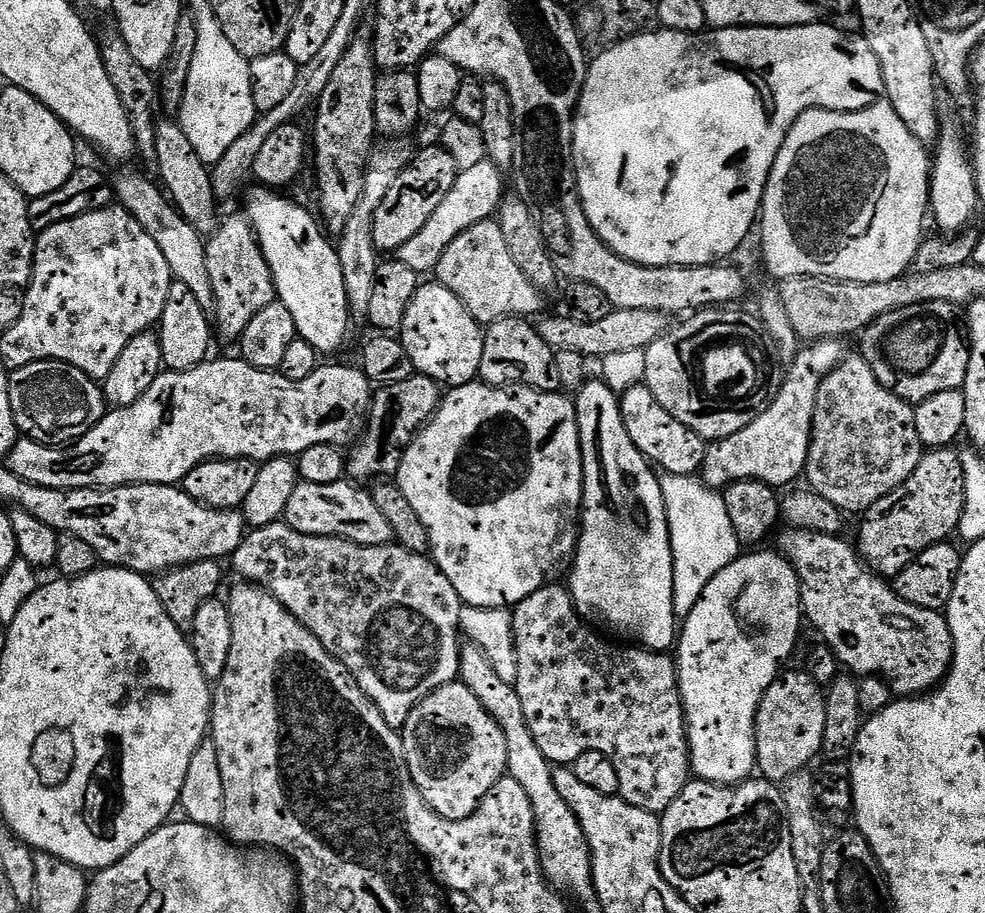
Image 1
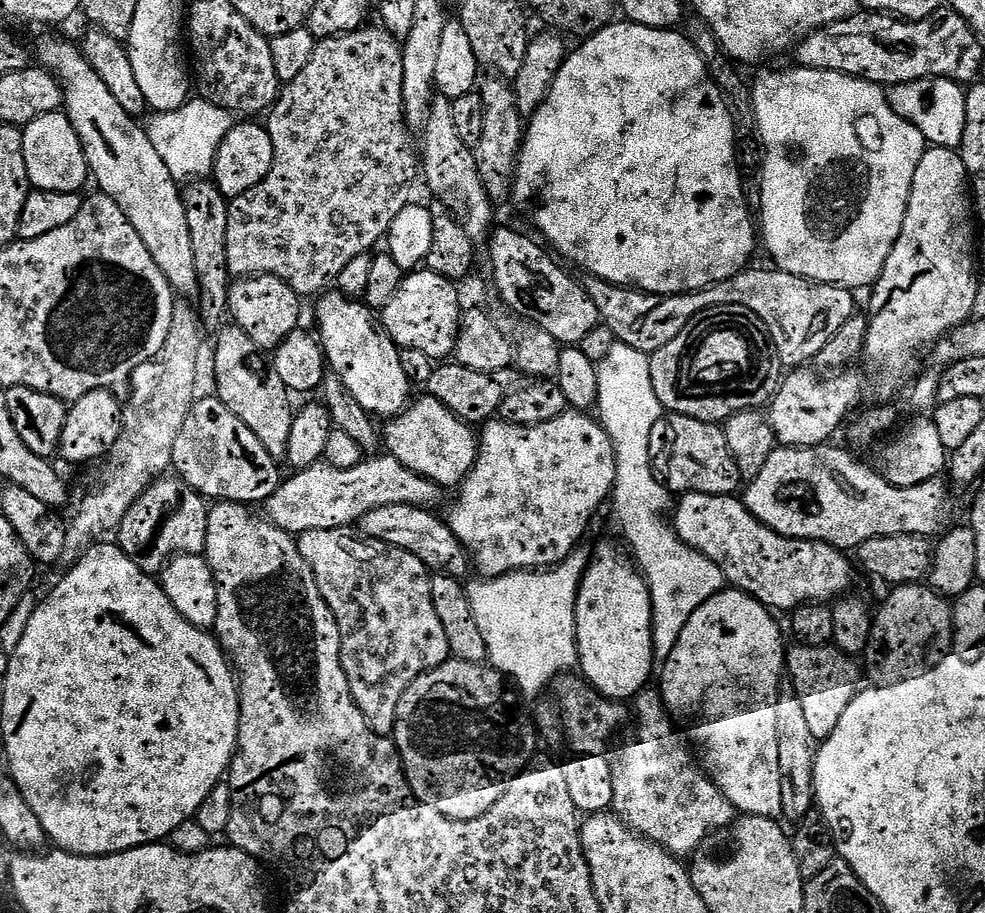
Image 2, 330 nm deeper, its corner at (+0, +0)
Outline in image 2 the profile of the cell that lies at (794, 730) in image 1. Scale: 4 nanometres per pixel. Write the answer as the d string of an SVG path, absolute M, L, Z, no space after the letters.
M796 644L786 652L786 676L802 702L812 739L823 742L832 733L834 726L838 726L838 718L846 714L846 706L850 706L861 687L862 668L853 657L835 646L811 648L805 644Z

